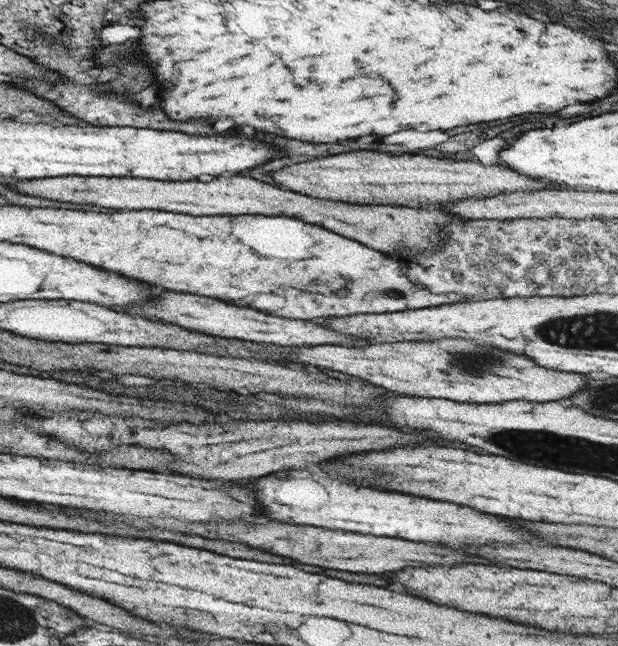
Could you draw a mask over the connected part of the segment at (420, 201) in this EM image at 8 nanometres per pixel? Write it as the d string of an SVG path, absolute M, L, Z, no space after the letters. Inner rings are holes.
M349 152L349 154L337 154L337 156L319 157L318 159L311 159L307 162L300 162L286 167L277 169L276 171L270 172L270 177L274 180L278 186L288 191L293 191L302 195L307 195L318 199L327 199L330 201L343 201L344 203L351 204L362 204L362 205L399 205L400 207L430 207L439 203L448 203L449 201L460 201L465 197L473 197L480 199L481 197L488 197L497 193L504 193L505 191L538 191L545 190L547 186L553 186L553 184L547 184L548 180L540 180L540 178L530 178L524 174L519 174L509 168L508 166L501 166L500 164L479 164L473 161L462 161L453 159L439 159L435 157L427 156L409 156L409 154L401 154L401 156L387 156L387 154L375 154L375 152Z

